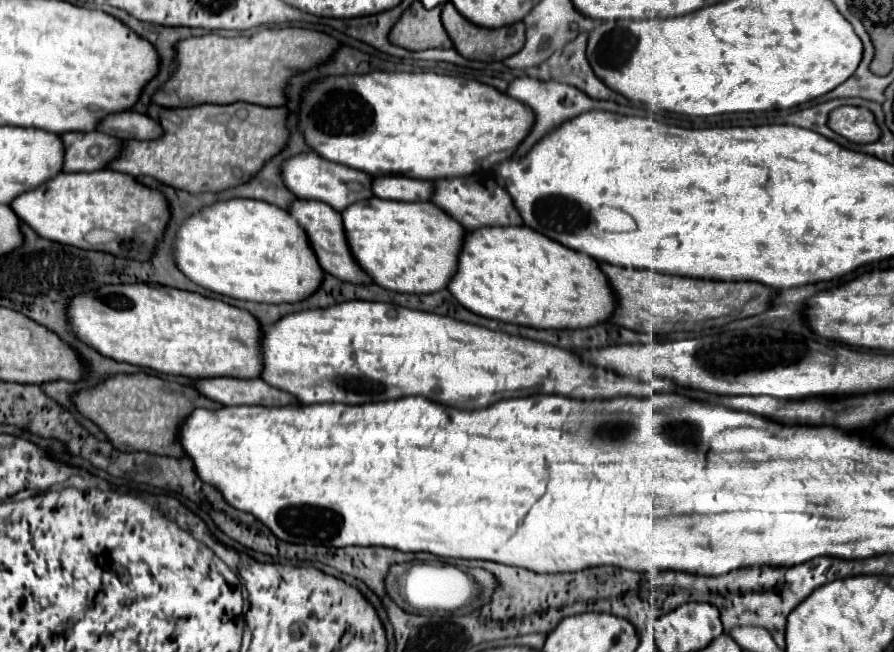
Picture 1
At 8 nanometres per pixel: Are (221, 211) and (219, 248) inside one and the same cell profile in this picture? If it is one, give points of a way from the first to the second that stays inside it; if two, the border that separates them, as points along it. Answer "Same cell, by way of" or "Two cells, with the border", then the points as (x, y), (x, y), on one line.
Same cell, by way of (221, 220)

